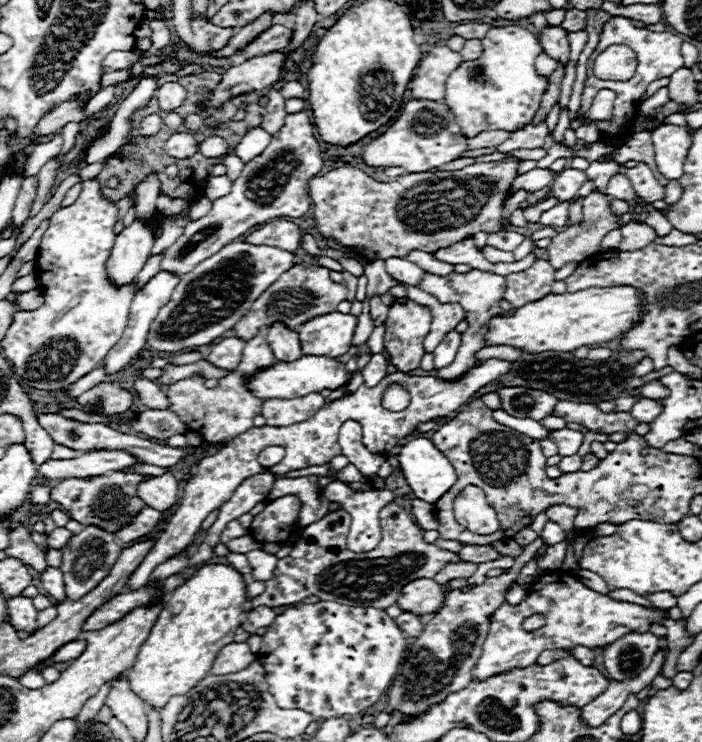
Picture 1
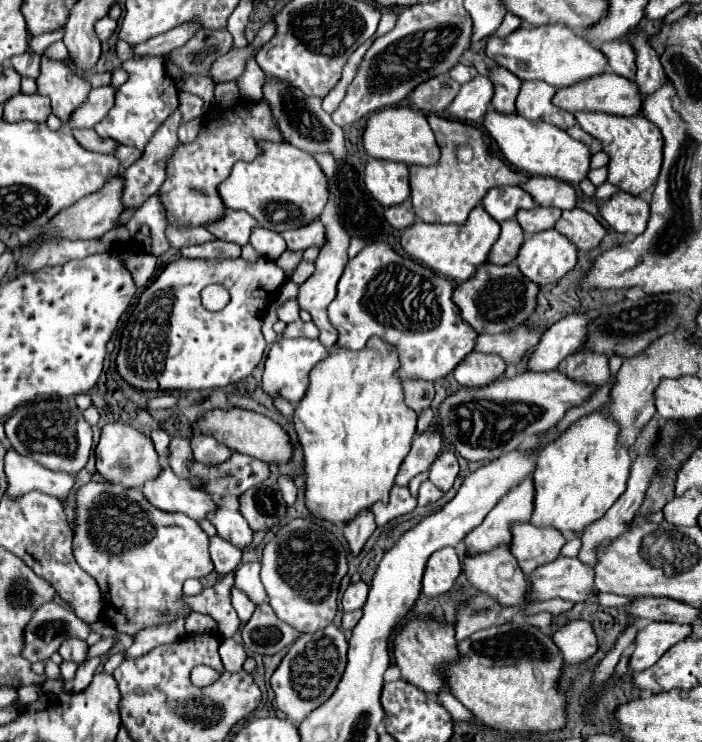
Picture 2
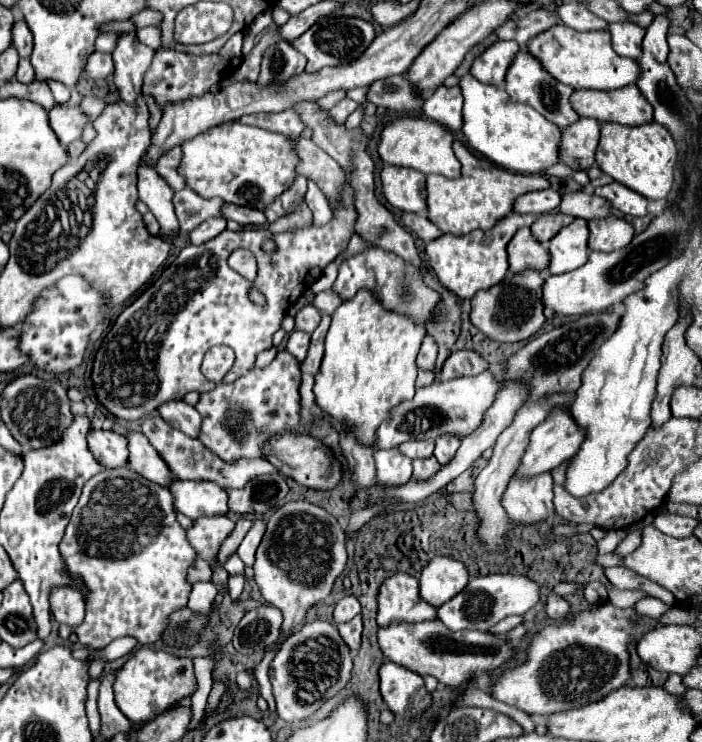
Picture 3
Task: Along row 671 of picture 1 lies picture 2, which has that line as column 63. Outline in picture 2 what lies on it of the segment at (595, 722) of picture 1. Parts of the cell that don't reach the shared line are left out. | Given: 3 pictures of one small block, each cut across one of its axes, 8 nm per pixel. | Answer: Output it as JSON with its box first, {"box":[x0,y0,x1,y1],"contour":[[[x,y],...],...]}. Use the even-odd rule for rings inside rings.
{"box":[58,640,88,666],"contour":[[[66,640],[66,644],[62,644],[62,648],[58,650],[60,656],[64,660],[70,660],[70,662],[76,662],[78,666],[82,662],[86,662],[86,656],[88,656],[88,644],[82,642],[82,640]]]}

